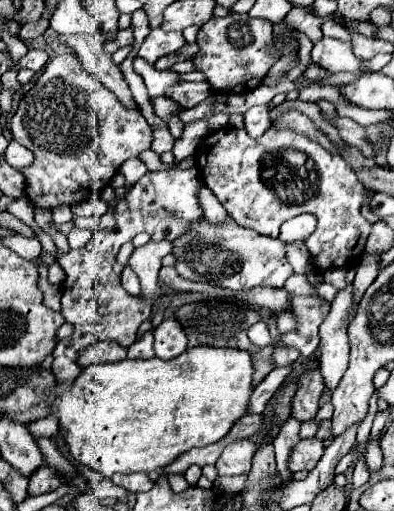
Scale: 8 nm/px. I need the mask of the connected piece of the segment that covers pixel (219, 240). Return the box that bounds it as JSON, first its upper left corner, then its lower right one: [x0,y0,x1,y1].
[175,218,293,290]

